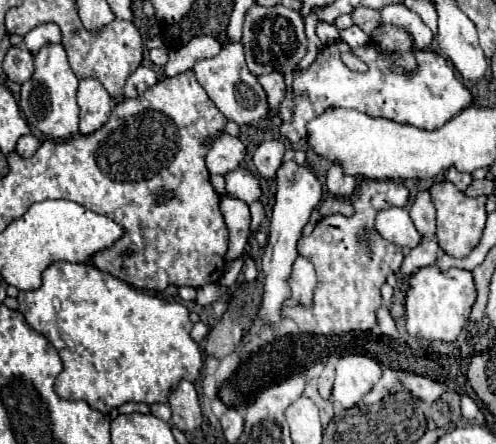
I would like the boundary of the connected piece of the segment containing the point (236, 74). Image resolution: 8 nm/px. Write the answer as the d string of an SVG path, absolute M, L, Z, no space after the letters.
M235 42L235 54L231 54L231 48L227 46L223 52L219 52L211 60L203 60L203 64L195 64L195 74L213 100L213 104L219 108L219 112L239 126L251 126L257 130L269 130L271 128L271 112L267 104L267 92L259 84L257 76L247 68L245 62L245 50L243 42Z

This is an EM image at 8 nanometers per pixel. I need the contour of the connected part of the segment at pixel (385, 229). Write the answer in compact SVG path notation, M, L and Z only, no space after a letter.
M407 208L379 210L375 216L375 228L385 240L395 242L399 246L415 248L415 244L419 244L419 240L421 240Z

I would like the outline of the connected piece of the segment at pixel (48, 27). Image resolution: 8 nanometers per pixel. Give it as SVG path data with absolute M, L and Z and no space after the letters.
M41 24L37 28L33 28L25 38L25 48L35 54L43 44L59 44L61 42L61 30L57 24Z

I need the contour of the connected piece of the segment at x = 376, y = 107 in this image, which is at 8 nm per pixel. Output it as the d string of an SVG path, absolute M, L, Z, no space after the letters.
M341 40L325 46L307 70L287 80L287 86L295 92L295 116L289 124L281 124L281 134L291 142L307 138L307 122L321 116L327 108L355 108L367 116L389 118L421 130L437 130L473 104L471 90L463 84L463 80L459 80L455 70L437 52L415 50L413 54L417 66L415 70L405 70L393 64L393 56L383 54L373 44L373 52L367 54L369 70L353 72L339 58L343 50L349 48Z

